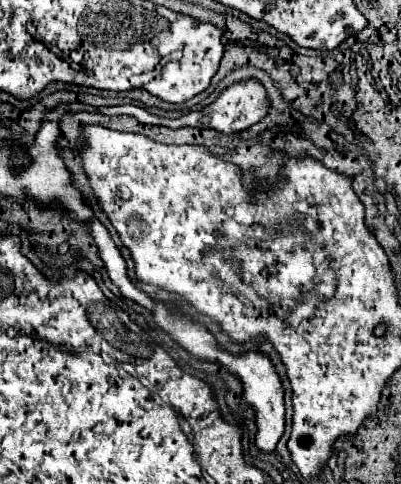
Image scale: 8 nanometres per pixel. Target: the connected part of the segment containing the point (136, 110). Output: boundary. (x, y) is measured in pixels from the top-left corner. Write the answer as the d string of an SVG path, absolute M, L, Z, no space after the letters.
M249 79L243 83L235 83L229 89L225 89L219 99L211 105L207 105L201 111L193 111L189 115L183 115L181 119L165 119L165 117L155 117L149 115L143 107L137 105L119 105L119 107L91 107L85 103L75 103L73 111L91 111L91 113L105 113L105 115L131 115L135 117L139 123L145 125L161 125L161 127L169 127L169 129L181 129L181 127L205 127L205 129L213 129L219 131L223 135L239 135L241 131L245 131L247 127L251 127L255 121L261 121L261 117L269 111L269 103L265 99L265 89L259 81Z

